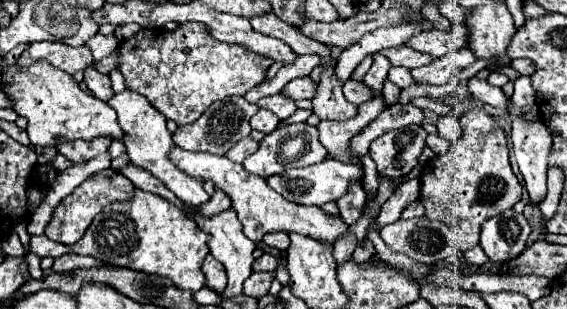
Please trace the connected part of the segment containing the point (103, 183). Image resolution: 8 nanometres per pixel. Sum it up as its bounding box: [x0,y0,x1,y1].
[46,170,134,244]

